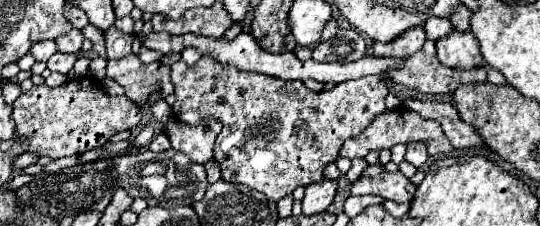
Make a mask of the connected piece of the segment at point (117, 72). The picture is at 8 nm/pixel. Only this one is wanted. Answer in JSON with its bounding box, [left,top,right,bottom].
[107,53,173,109]

